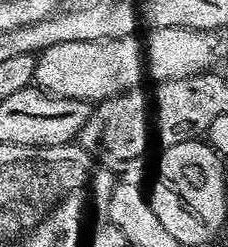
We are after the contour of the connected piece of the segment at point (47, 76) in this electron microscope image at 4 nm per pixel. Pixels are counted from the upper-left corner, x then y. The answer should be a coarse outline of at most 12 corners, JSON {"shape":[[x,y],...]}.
{"shape":[[135,39],[57,43],[33,81],[98,103],[140,84]]}

